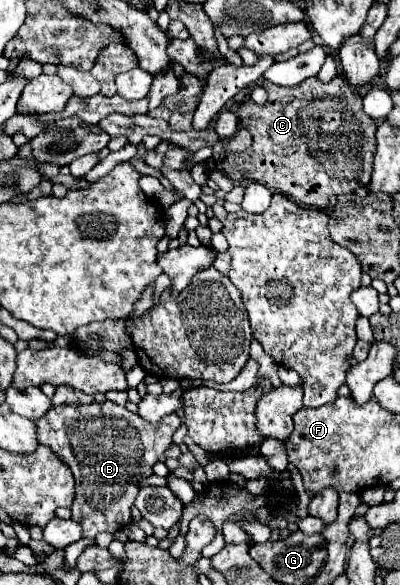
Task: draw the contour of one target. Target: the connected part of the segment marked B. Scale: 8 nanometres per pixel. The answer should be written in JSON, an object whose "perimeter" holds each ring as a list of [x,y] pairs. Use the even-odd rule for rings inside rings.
{"perimeter":[[[105,402],[105,404],[89,404],[89,406],[59,406],[51,408],[43,420],[37,420],[39,428],[39,444],[49,446],[71,470],[75,476],[75,500],[71,504],[73,520],[83,526],[83,536],[95,540],[97,532],[115,532],[129,524],[131,520],[131,506],[137,496],[139,482],[147,476],[153,476],[153,464],[159,456],[173,444],[173,434],[179,430],[181,418],[177,414],[165,416],[163,422],[151,424],[143,420],[139,414],[129,412],[123,406]]]}

